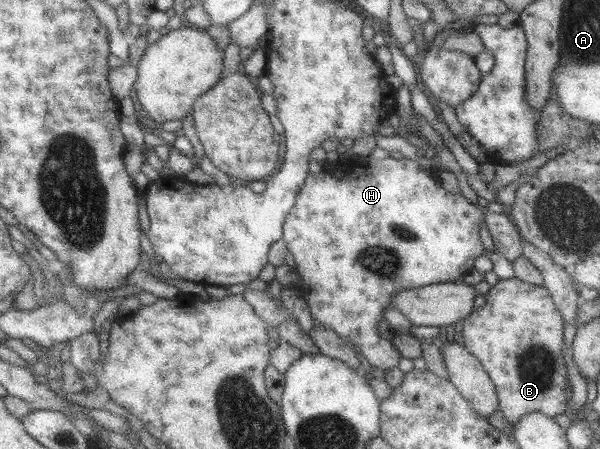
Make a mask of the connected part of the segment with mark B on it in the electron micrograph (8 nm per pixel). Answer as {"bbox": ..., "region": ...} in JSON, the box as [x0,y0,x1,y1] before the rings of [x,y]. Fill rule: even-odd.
{"bbox":[462,276,571,424],"region":[[[516,276],[498,279],[497,283],[487,291],[489,297],[477,310],[472,310],[462,319],[462,345],[471,353],[494,384],[498,410],[510,424],[526,413],[542,413],[546,417],[554,417],[567,409],[571,395],[568,381],[568,370],[561,356],[562,316],[555,308],[548,290],[520,281]]]}

